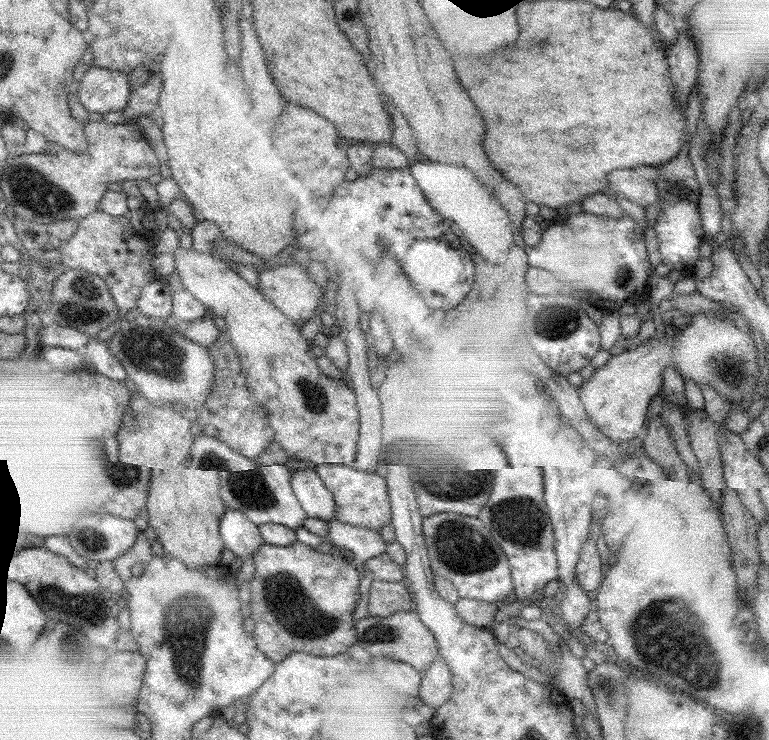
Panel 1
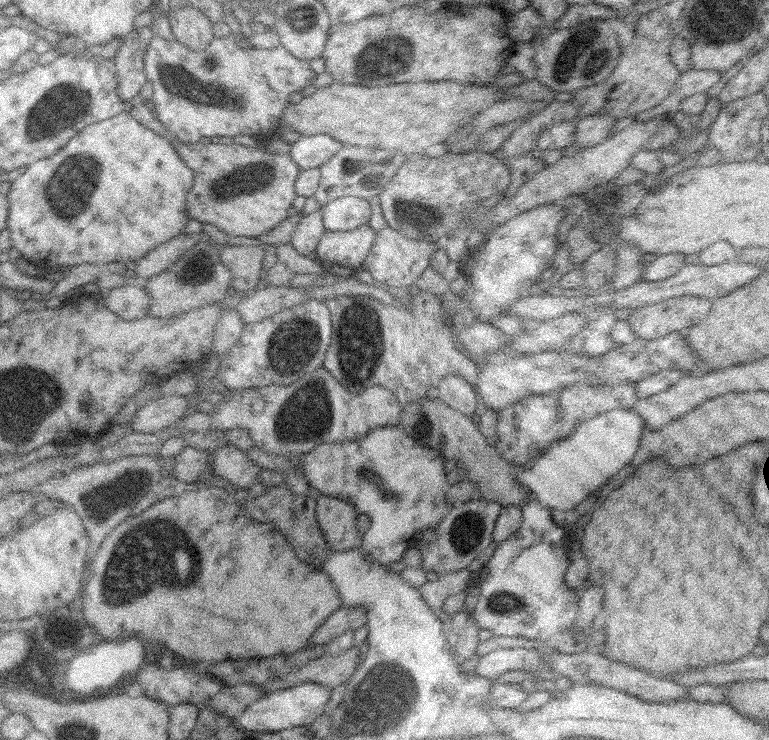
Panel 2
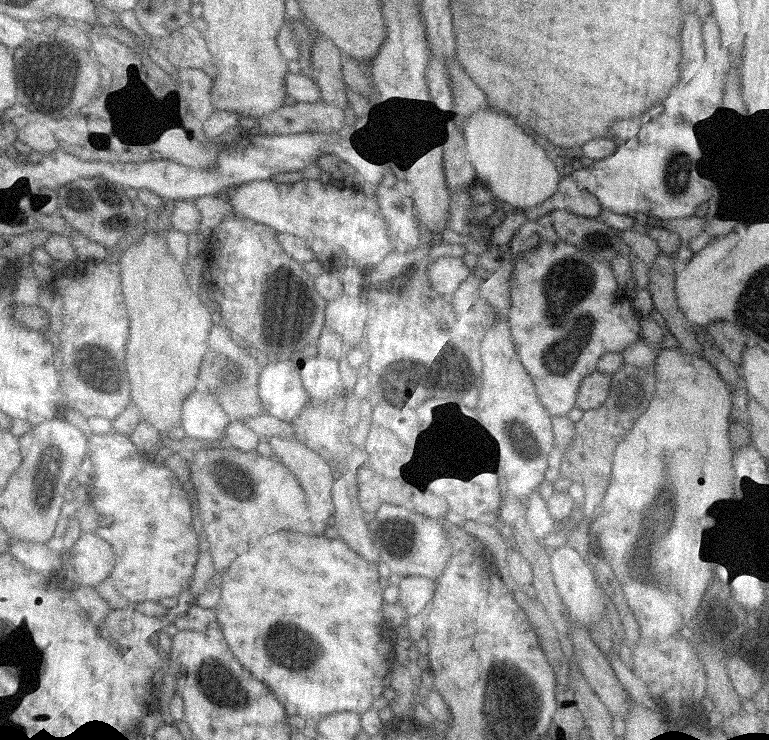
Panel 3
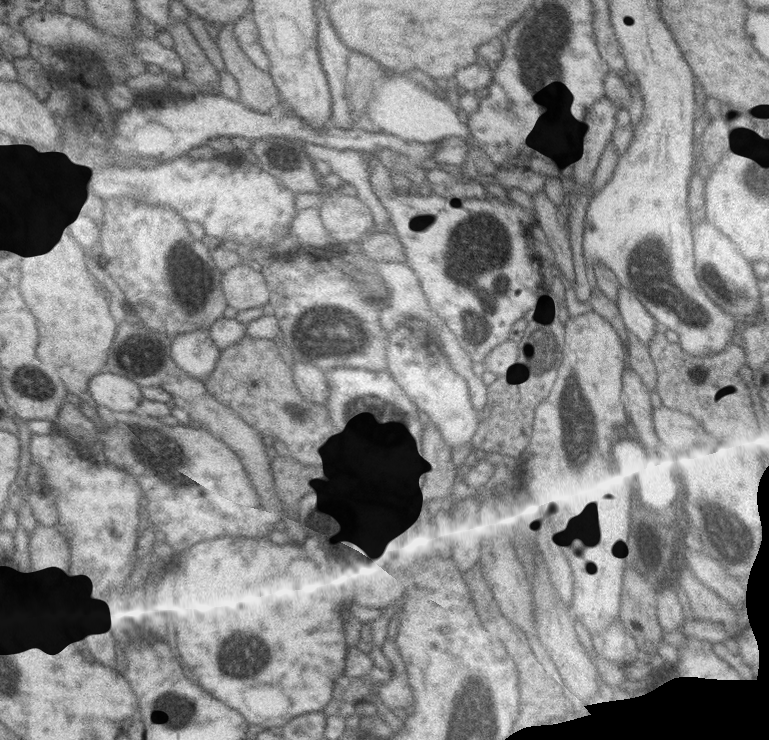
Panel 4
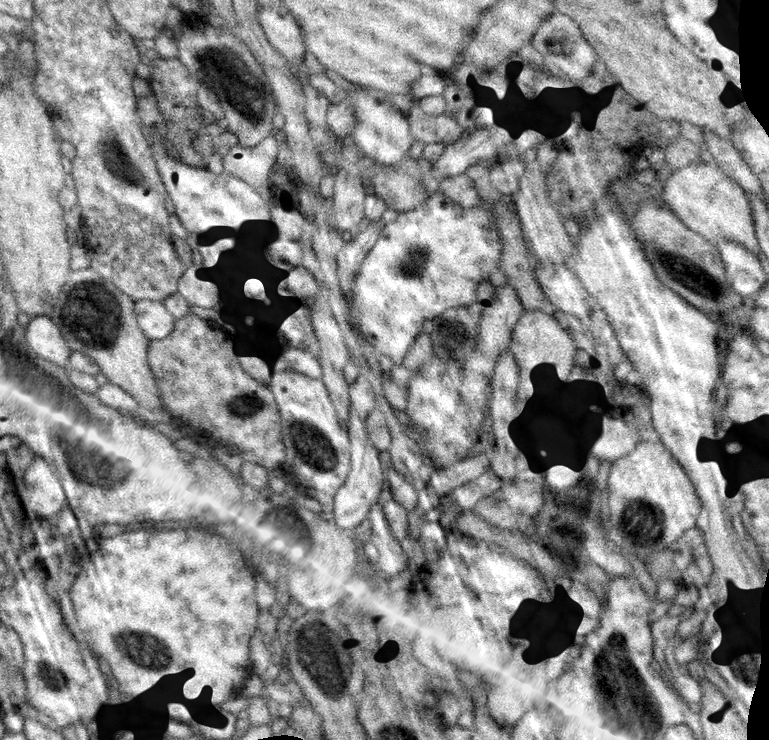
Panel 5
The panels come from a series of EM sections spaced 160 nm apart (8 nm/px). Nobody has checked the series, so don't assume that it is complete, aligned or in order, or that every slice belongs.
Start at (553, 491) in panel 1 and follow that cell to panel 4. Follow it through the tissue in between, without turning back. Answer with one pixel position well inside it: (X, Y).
(482, 266)

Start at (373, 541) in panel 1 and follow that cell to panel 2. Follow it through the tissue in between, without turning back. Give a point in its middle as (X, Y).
(311, 227)

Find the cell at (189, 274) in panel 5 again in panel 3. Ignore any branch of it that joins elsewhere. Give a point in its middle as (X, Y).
(346, 314)

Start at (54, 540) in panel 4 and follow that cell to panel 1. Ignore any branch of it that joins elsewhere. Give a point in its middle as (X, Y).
(122, 676)

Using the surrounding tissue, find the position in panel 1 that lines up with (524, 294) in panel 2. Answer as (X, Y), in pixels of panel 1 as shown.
(332, 280)

